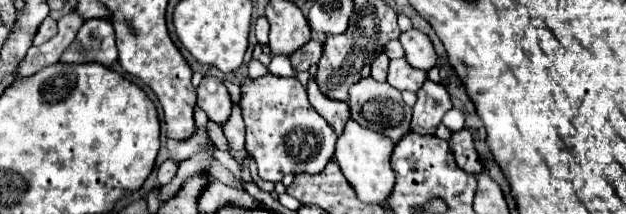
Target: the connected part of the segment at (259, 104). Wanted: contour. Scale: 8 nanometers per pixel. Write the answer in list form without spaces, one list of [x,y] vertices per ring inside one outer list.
[[[263,75],[241,87],[241,111],[247,127],[247,151],[257,161],[259,177],[281,181],[285,175],[317,174],[333,157],[337,133],[311,107],[307,91],[295,77]]]

